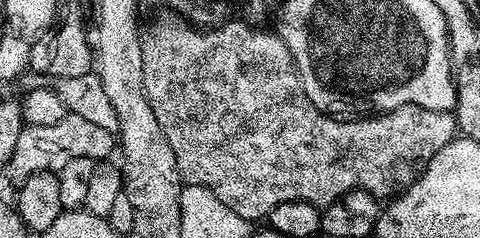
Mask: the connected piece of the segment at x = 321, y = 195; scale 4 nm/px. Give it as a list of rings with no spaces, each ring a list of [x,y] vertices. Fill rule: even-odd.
[[[184,21],[176,22],[180,23],[168,23],[165,27],[150,32],[149,35],[144,33],[140,36],[146,101],[150,101],[150,109],[154,109],[154,118],[158,121],[158,125],[162,125],[162,133],[166,133],[166,141],[170,141],[170,149],[174,149],[174,161],[178,161],[181,180],[193,187],[208,187],[216,194],[216,199],[222,201],[222,205],[234,209],[238,217],[249,221],[263,220],[272,212],[274,205],[282,205],[284,201],[306,201],[310,205],[323,209],[338,201],[338,197],[351,191],[365,191],[381,201],[391,200],[418,181],[418,177],[426,169],[426,165],[430,165],[438,149],[450,145],[450,141],[457,138],[456,117],[452,111],[422,109],[418,105],[406,105],[393,111],[373,113],[367,117],[352,117],[347,121],[340,117],[326,115],[306,97],[300,74],[296,71],[296,62],[292,60],[290,49],[286,49],[279,34],[272,32],[271,35],[268,31],[258,31],[254,28],[257,26],[246,21],[243,21],[244,23],[225,21],[219,25],[209,26],[207,29],[189,25]]]

